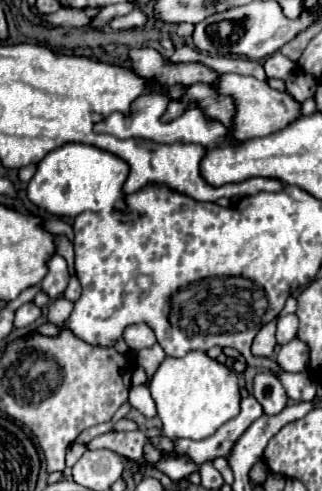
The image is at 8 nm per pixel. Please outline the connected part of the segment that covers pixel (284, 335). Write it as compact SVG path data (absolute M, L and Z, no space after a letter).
M295 313L281 315L277 319L277 343L285 345L291 339L295 339L297 337L297 327L299 327L299 319L297 319Z

